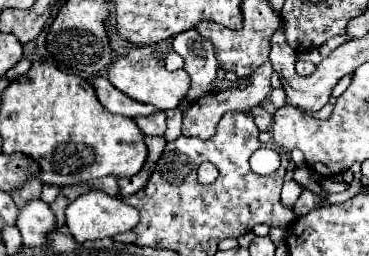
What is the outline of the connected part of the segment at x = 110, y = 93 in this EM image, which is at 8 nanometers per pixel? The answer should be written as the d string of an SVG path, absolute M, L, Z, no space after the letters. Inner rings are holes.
M103 76L91 78L89 82L93 82L93 88L99 96L99 102L113 114L121 114L121 116L127 116L127 118L137 118L137 116L149 116L149 114L157 112L157 108L153 108L151 104L143 104L143 102L137 102L137 100L125 96Z

